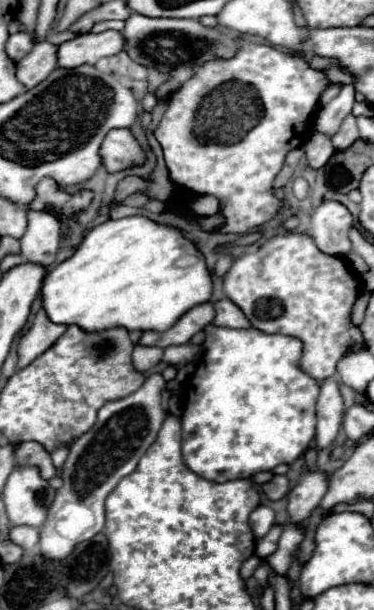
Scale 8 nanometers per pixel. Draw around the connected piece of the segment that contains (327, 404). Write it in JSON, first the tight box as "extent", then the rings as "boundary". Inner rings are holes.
{"extent":[316,376,344,448],"boundary":[[[334,376],[320,382],[320,396],[316,404],[316,448],[326,448],[336,440],[342,424],[344,404],[338,390],[338,380]]]}

